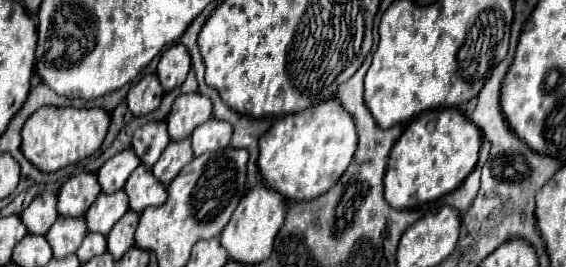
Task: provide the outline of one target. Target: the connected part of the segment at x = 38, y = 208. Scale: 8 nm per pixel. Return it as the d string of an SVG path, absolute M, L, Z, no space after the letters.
M43 192L23 210L21 220L31 234L43 234L43 236L47 234L47 230L53 226L53 222L59 216L55 204L57 196L51 192Z

